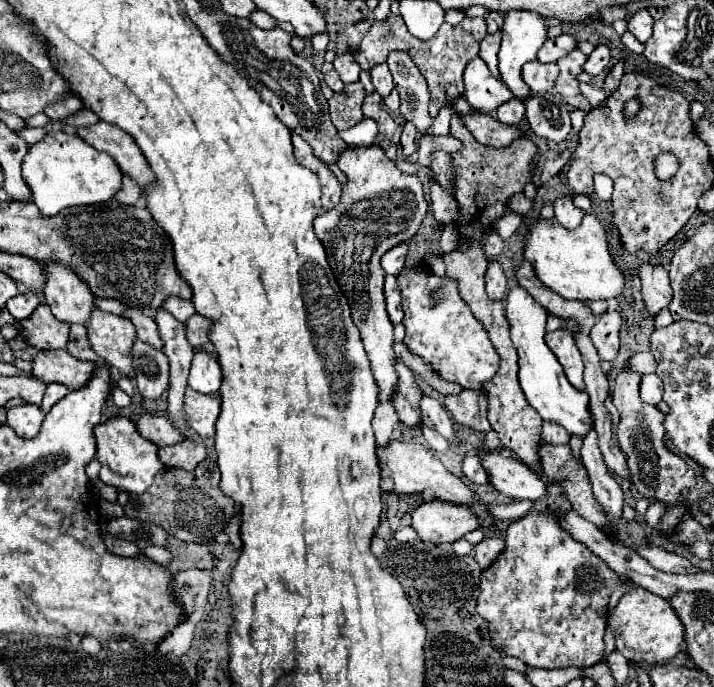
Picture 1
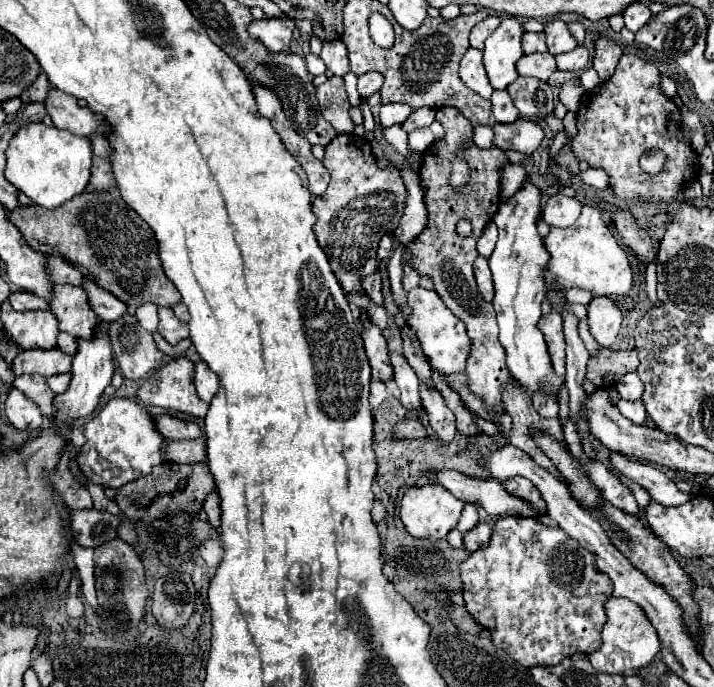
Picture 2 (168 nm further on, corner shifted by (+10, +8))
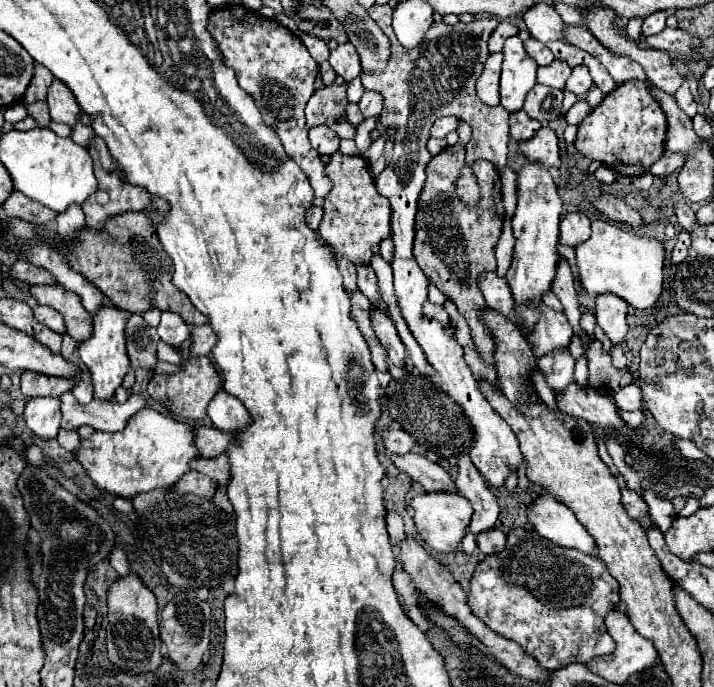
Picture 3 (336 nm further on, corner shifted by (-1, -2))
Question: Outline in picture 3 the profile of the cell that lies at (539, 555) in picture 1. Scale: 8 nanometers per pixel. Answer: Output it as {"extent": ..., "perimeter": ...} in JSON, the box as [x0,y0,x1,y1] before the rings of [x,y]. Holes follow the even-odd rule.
{"extent":[469,528,619,670],"perimeter":[[[513,528],[507,534],[505,548],[493,556],[485,556],[483,562],[479,562],[469,588],[469,608],[473,614],[499,636],[517,642],[523,650],[527,650],[527,654],[549,670],[609,654],[615,648],[615,640],[607,634],[603,620],[617,602],[619,584],[597,556],[587,556],[579,550],[563,550],[535,532],[527,532],[525,528]]]}

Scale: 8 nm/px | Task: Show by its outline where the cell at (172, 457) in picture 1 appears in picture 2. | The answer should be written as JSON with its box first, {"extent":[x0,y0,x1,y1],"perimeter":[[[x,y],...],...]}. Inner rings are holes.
{"extent":[164,438,206,464],"perimeter":[[[194,438],[194,440],[180,440],[180,442],[166,442],[164,458],[178,462],[178,464],[194,464],[206,460],[206,440]]]}

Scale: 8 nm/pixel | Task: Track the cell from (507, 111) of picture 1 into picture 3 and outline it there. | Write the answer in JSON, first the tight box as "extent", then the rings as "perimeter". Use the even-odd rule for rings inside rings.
{"extent":[509,110,541,142],"perimeter":[[[523,110],[511,114],[509,118],[509,124],[511,124],[511,136],[517,140],[517,142],[523,142],[523,140],[529,140],[537,134],[537,130],[541,128],[541,124],[533,118],[529,118]]]}

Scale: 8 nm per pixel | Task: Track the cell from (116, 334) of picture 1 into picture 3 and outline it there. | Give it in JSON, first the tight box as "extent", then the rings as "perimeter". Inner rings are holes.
{"extent":[29,284,93,342],"perimeter":[[[55,284],[29,286],[29,292],[37,300],[37,304],[47,304],[63,316],[63,320],[67,324],[67,334],[71,338],[75,338],[77,342],[83,342],[91,336],[91,332],[93,332],[91,314],[87,310],[83,310],[77,294],[71,294]]]}

